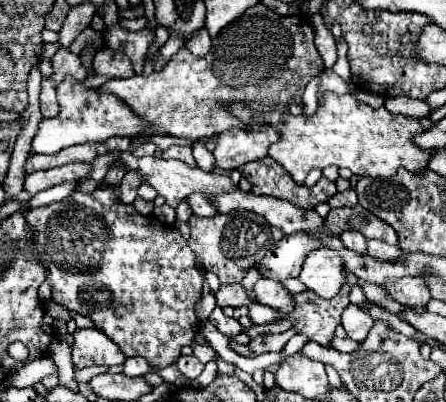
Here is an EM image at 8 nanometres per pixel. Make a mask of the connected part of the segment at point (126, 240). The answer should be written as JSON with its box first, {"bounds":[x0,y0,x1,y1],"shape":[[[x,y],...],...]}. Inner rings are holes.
{"bounds":[25,184,219,368],"shape":[[[115,184],[97,188],[89,194],[73,192],[67,200],[29,210],[25,214],[25,220],[33,230],[39,260],[47,270],[51,300],[73,314],[89,316],[97,328],[125,352],[125,356],[143,356],[155,368],[165,368],[177,362],[183,346],[190,346],[203,364],[216,360],[219,355],[211,346],[200,345],[193,340],[199,328],[193,308],[201,298],[203,276],[195,268],[195,254],[189,244],[175,226],[163,224],[155,216],[143,216],[131,204],[121,204],[117,198],[119,186]]]}

